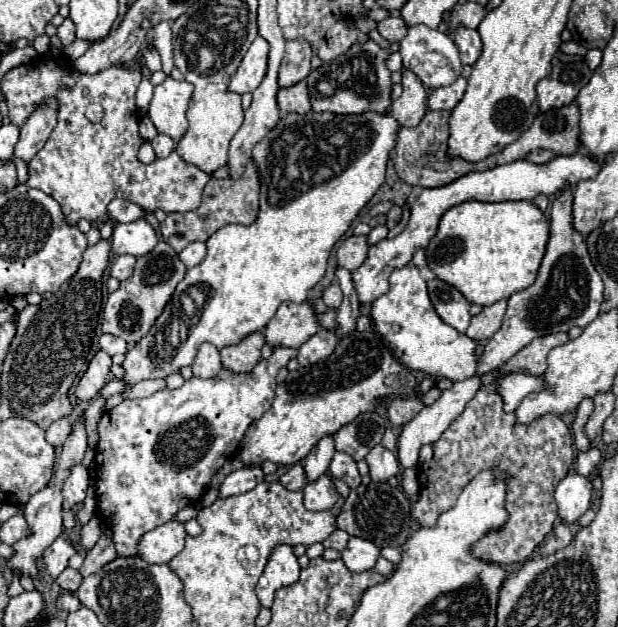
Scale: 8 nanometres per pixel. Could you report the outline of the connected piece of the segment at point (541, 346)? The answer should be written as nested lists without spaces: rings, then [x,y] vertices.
[[[549,334],[543,338],[535,338],[529,346],[519,350],[505,366],[503,372],[515,372],[515,370],[527,370],[529,374],[543,374],[547,370],[547,354],[549,350],[563,346],[569,342],[567,334]]]

